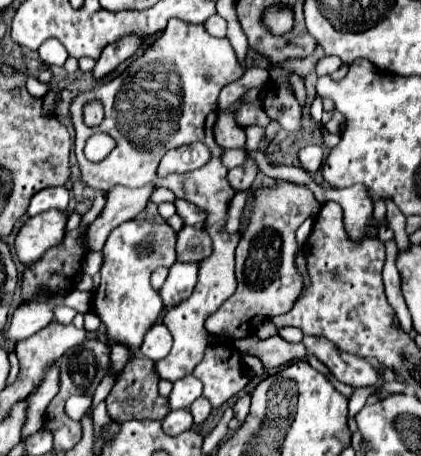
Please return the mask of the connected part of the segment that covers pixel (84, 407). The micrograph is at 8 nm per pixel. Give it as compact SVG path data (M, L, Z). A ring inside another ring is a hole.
M75 394L75 396L71 396L65 402L65 412L67 412L67 416L71 420L81 422L83 416L91 412L91 406L93 406L93 396L89 396L89 394Z

